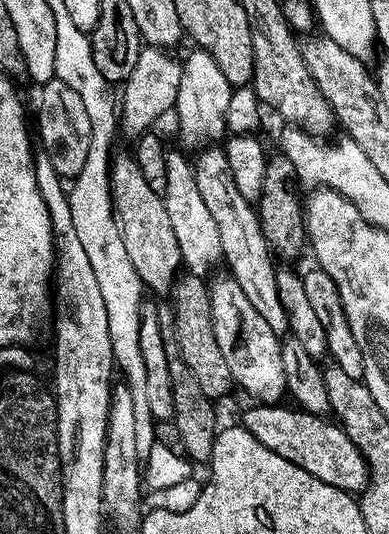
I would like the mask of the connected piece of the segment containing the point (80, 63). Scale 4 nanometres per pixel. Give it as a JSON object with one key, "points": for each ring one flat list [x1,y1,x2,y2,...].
{"points":[[65,16,59,26,60,38,58,47,54,51,54,67,56,68,55,80,67,83,78,91,82,98,82,104,86,107,86,115,90,118,92,128,92,142,90,151,86,151,86,167,78,171,78,175,71,182,68,189,68,202,70,203,70,215,74,218,74,231,78,231,78,239,90,259,94,276,98,279,98,288,102,291,102,299,106,303,106,320,110,323,110,347,115,368,122,376,123,384,128,386,130,399,134,399,134,429,148,429,148,410,150,402,146,396,146,363,142,359,142,347,140,346,140,306,146,300,146,290,140,281,138,271,134,271,134,263,130,263,130,254,126,252,126,243,122,243,122,231,120,224,116,222,116,209,112,206,112,140,118,137,118,101,110,90,110,83,98,71,92,54,91,36,82,35,79,29,74,27,74,19]]}

